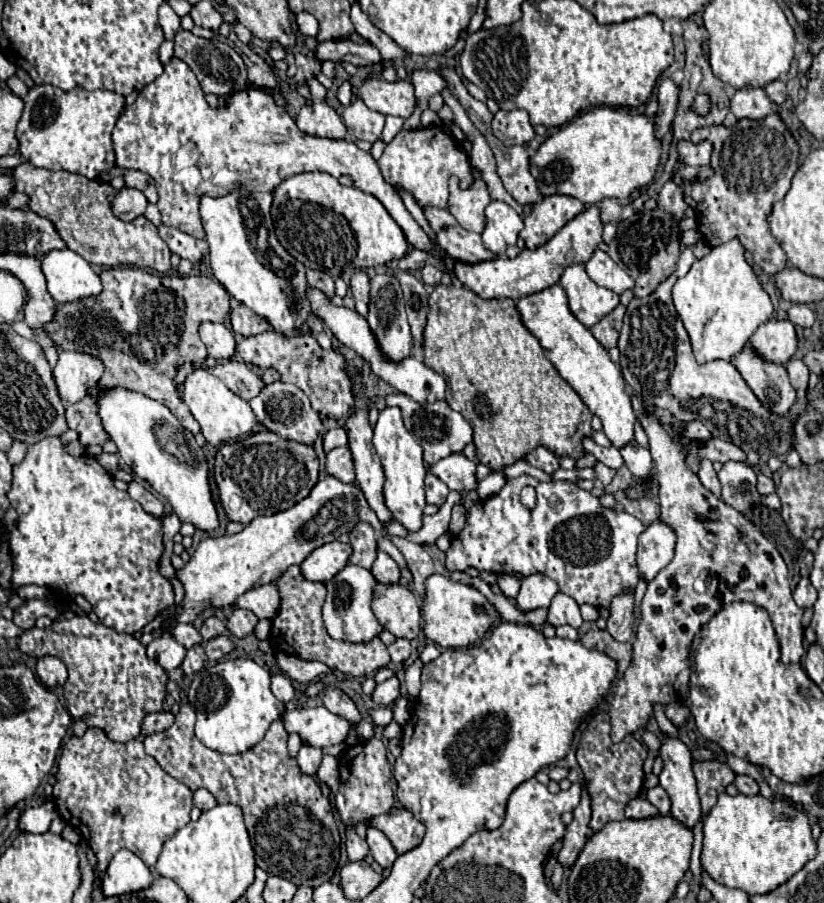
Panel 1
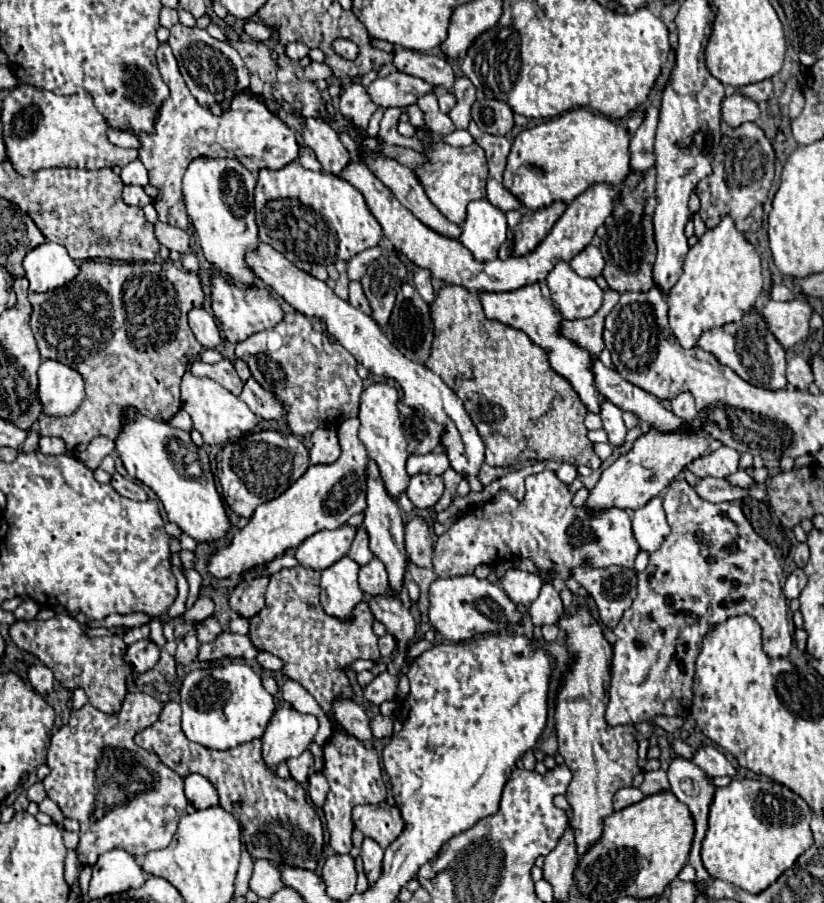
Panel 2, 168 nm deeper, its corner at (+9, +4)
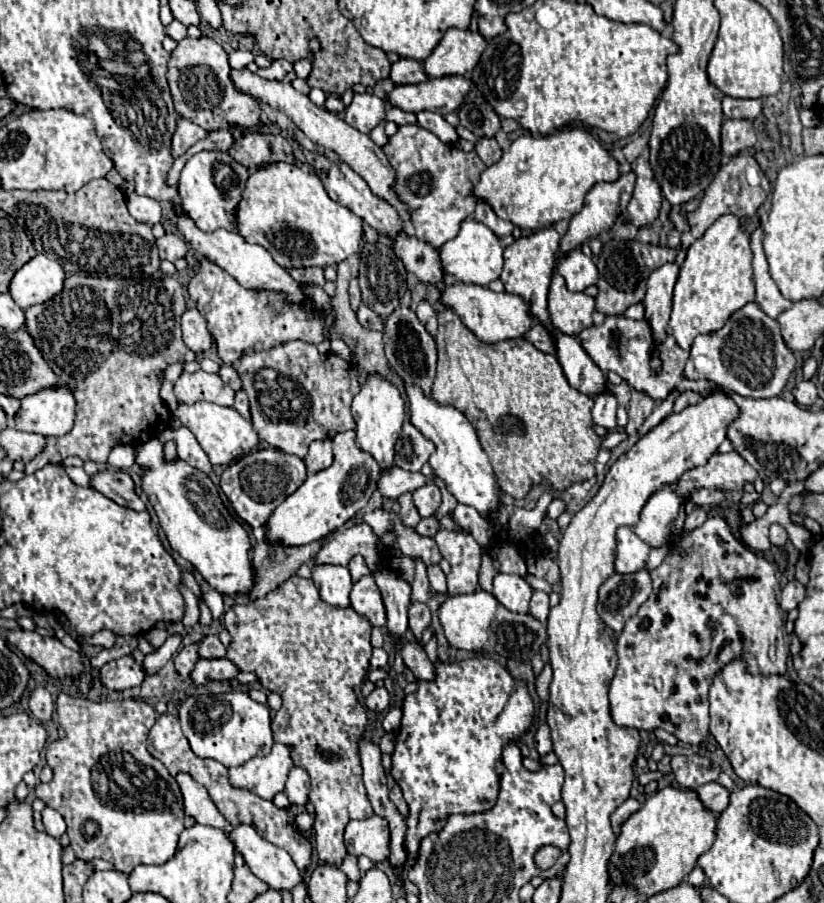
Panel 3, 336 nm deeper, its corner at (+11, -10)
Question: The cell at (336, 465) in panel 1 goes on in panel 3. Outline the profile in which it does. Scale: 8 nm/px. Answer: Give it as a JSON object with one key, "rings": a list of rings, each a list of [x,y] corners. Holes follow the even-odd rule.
{"rings":[[[316,440],[310,444],[310,452],[304,458],[308,474],[320,472],[320,470],[328,468],[332,462],[334,462],[334,456],[332,456],[332,442],[330,440]]]}

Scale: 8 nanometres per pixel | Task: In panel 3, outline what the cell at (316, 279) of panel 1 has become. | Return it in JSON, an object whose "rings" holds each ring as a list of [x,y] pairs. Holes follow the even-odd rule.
{"rings":[[[310,268],[310,270],[290,270],[290,276],[300,284],[314,284],[324,286],[324,270],[322,268]]]}

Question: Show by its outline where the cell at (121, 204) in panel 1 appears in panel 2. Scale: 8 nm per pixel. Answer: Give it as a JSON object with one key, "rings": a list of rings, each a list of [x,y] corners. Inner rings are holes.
{"rings":[[[124,186],[124,202],[144,208],[146,204],[152,204],[152,198],[144,192],[142,186]]]}

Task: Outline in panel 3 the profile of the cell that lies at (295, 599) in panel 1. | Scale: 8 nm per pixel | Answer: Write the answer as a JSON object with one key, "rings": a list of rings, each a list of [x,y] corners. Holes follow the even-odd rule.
{"rings":[[[292,576],[262,600],[232,606],[224,614],[224,626],[232,634],[232,644],[228,646],[226,656],[242,672],[256,672],[264,688],[282,696],[282,708],[272,720],[274,740],[294,746],[294,764],[310,774],[310,802],[316,808],[316,850],[322,862],[340,866],[348,854],[342,840],[348,820],[366,819],[374,814],[366,796],[362,766],[358,760],[358,738],[366,726],[366,712],[354,694],[354,686],[364,682],[370,668],[372,624],[352,608],[330,610],[330,606],[318,598],[318,590],[312,580]]]}

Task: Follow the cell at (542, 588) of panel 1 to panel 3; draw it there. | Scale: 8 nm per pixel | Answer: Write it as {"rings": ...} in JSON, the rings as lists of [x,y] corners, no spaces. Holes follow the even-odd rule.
{"rings":[[[498,574],[494,578],[494,592],[496,600],[506,606],[510,612],[528,614],[528,604],[532,598],[530,584],[516,574]]]}

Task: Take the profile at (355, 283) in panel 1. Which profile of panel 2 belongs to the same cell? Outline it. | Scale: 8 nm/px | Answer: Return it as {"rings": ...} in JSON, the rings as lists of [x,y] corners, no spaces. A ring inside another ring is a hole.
{"rings":[[[350,282],[350,300],[348,300],[348,302],[350,302],[354,308],[362,310],[364,314],[370,314],[370,312],[372,312],[372,308],[370,308],[364,292],[362,292],[362,286],[360,286],[358,282]]]}

